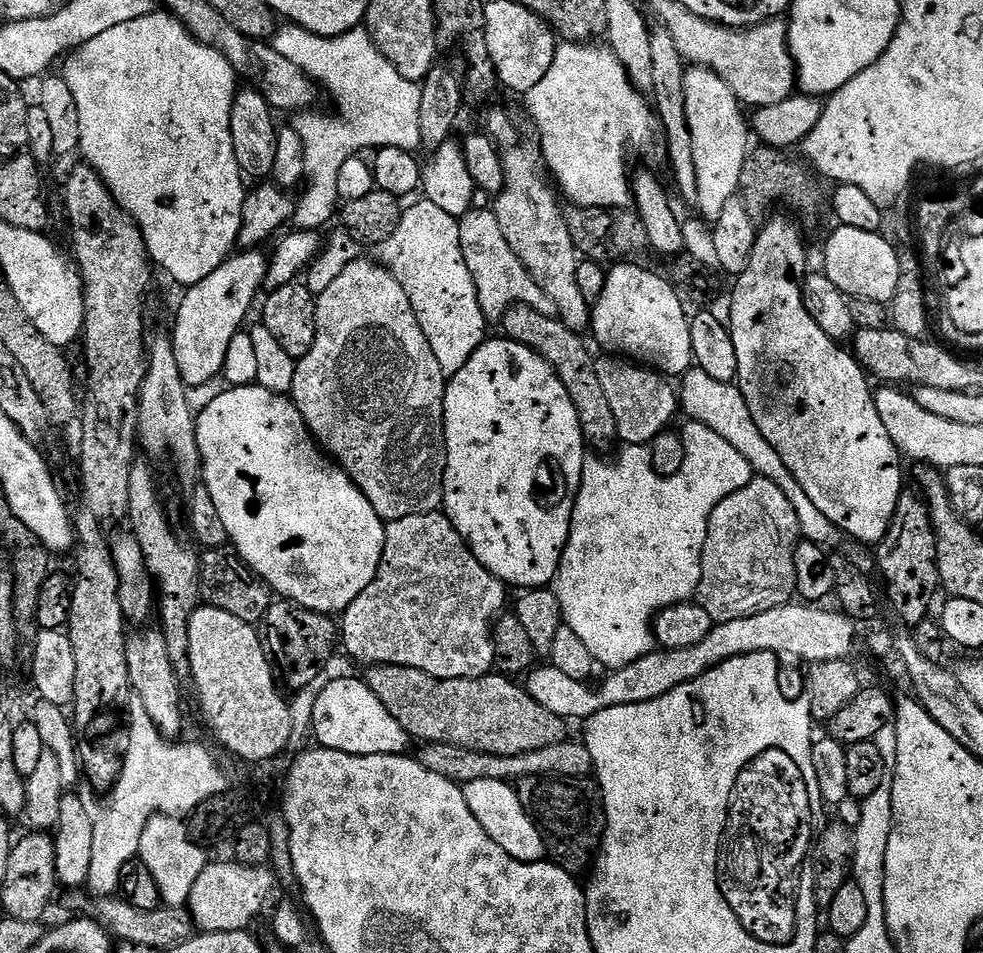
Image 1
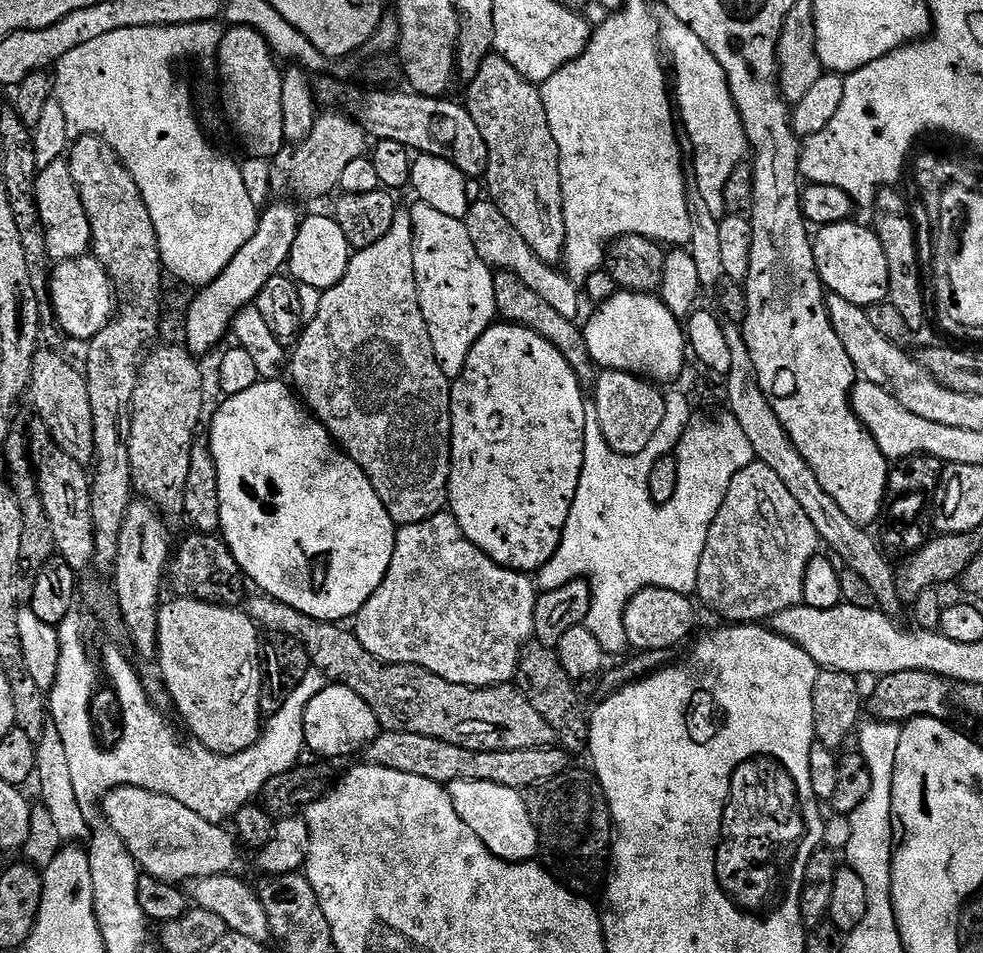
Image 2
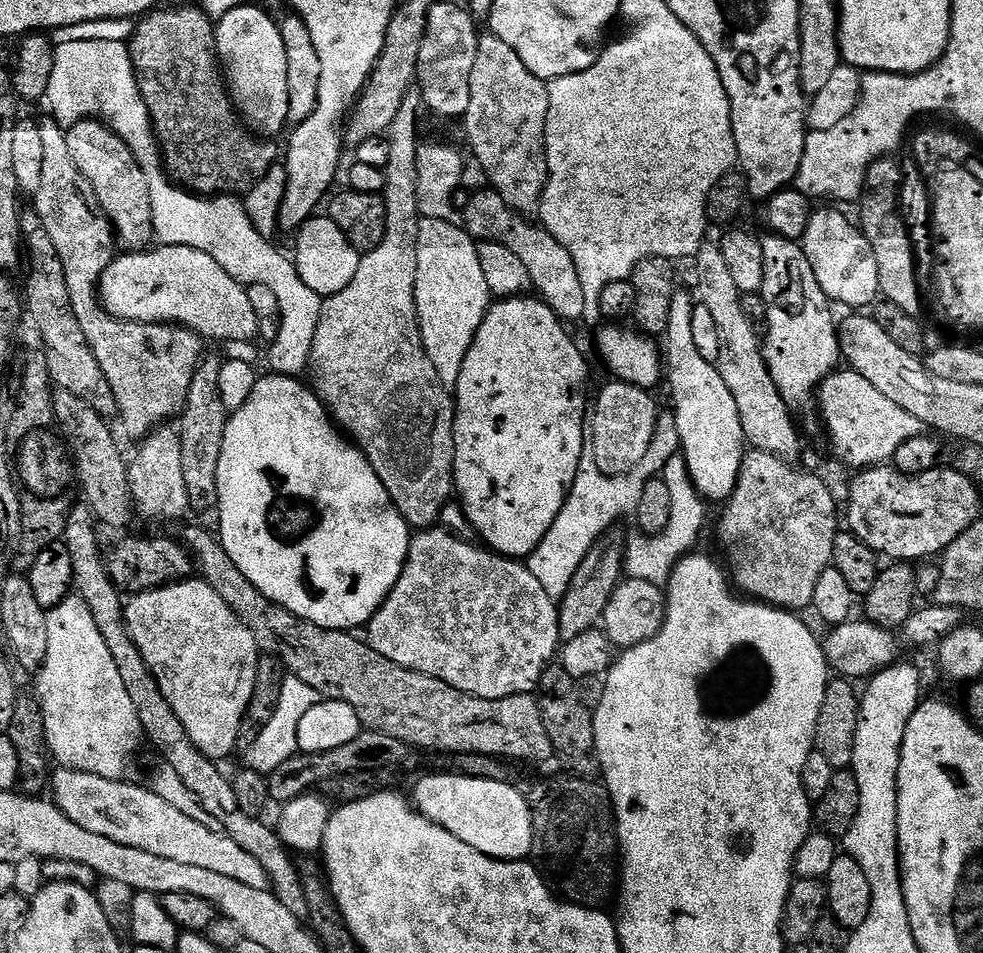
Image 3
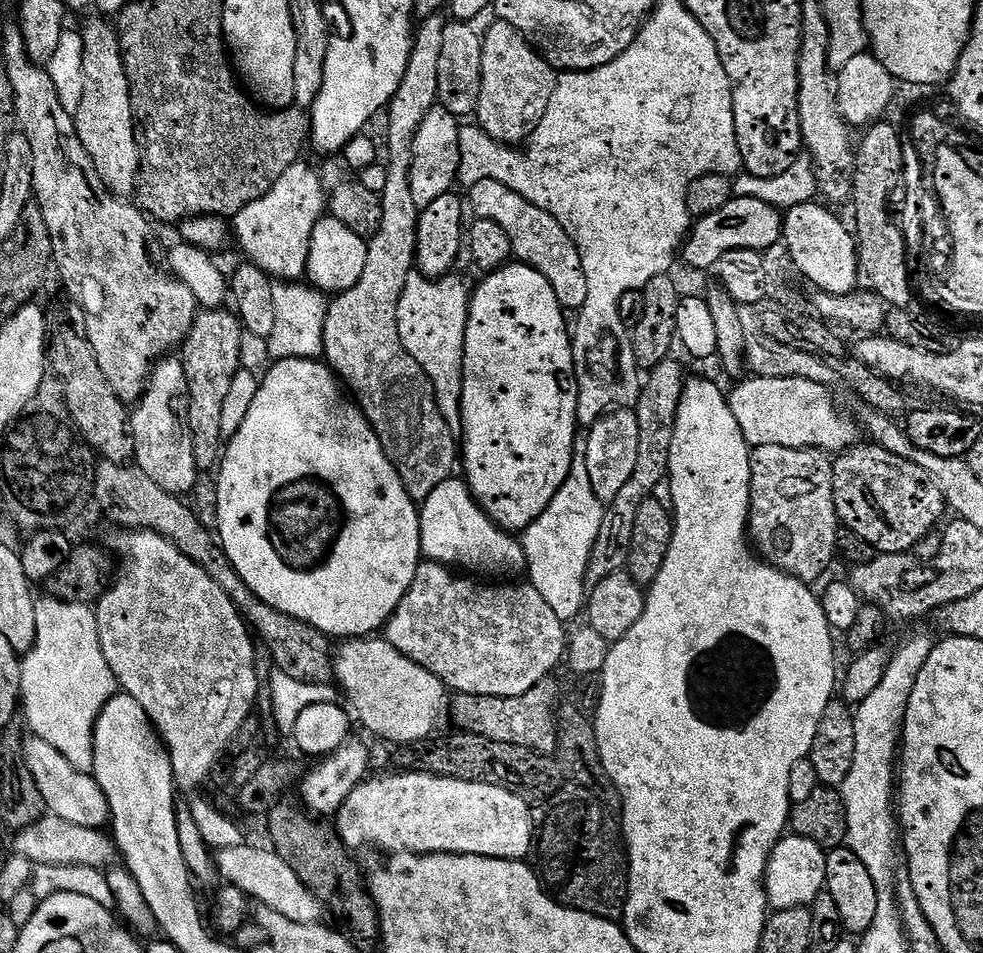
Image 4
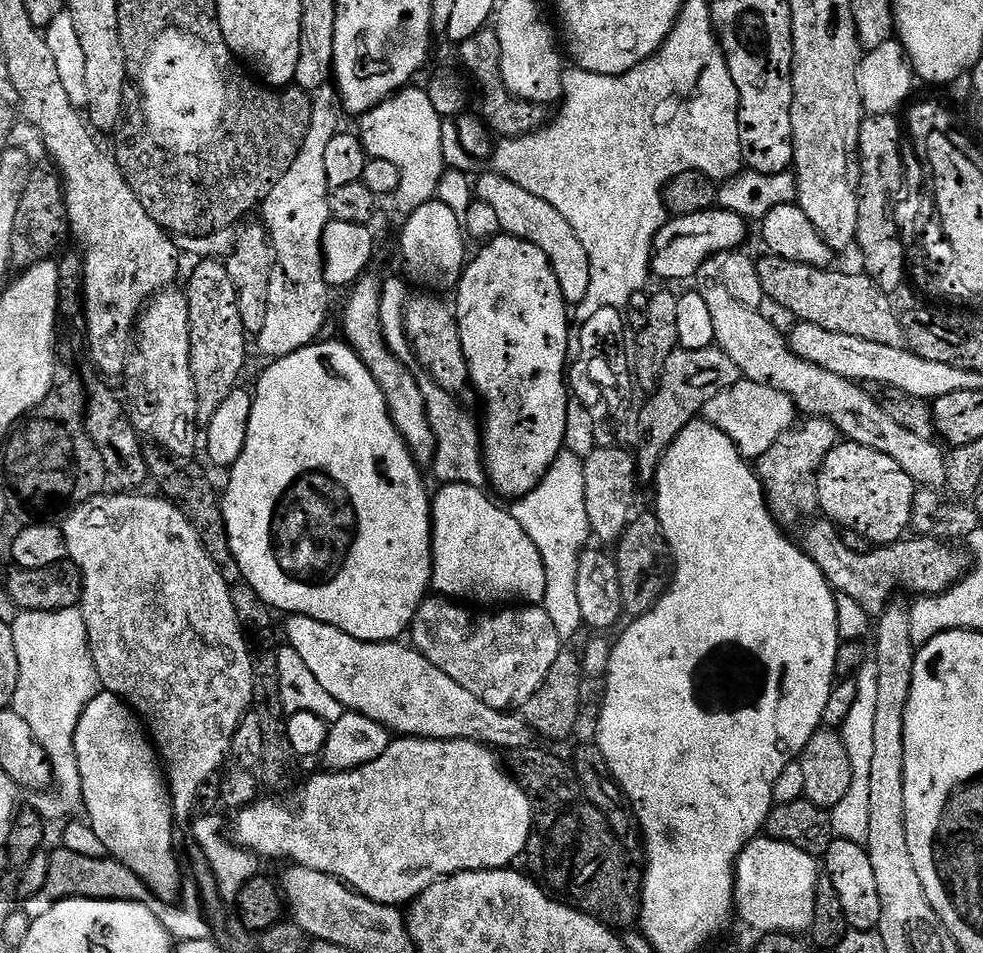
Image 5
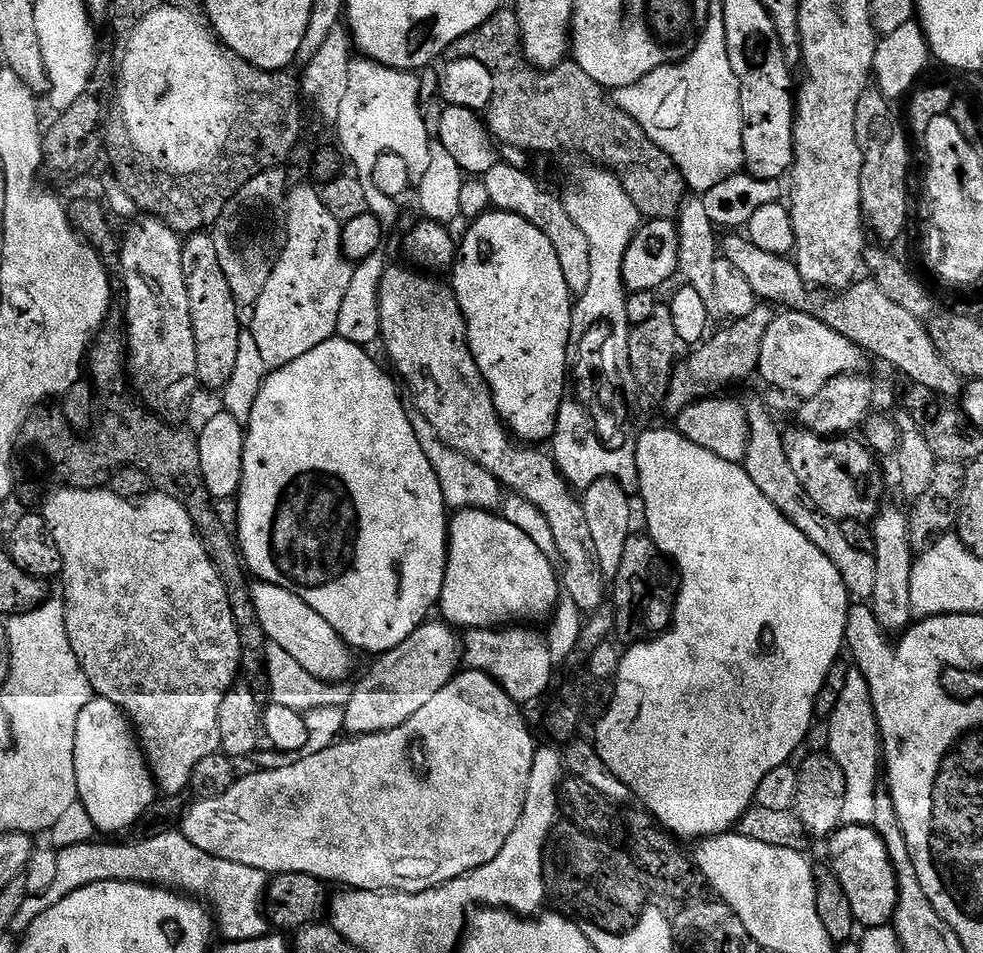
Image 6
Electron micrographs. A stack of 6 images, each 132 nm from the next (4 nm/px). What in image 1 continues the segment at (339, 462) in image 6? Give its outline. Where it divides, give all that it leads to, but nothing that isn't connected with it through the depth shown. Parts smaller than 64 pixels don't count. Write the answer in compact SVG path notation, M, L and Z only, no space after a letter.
M259 386L229 387L224 391L228 392L214 397L201 412L199 409L196 416L196 437L202 465L202 484L210 490L210 498L214 498L214 507L218 510L222 523L226 525L226 534L231 547L257 576L265 580L277 597L291 600L293 604L301 604L304 608L315 612L344 613L350 606L350 602L354 602L354 598L358 598L358 594L362 594L362 590L366 590L366 586L370 586L370 582L374 582L378 574L378 566L382 562L382 550L386 542L385 521L380 519L374 506L366 502L366 494L362 494L362 490L358 490L358 486L354 486L354 482L345 477L340 465L330 462L329 457L322 454L319 447L314 446L312 433L308 431L298 406L291 398Z

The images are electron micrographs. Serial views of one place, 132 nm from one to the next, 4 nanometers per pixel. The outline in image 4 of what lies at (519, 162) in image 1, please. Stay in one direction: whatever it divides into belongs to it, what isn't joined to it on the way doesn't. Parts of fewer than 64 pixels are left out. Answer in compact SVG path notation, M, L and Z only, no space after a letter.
M496 20L482 32L482 90L475 119L490 138L509 146L523 145L542 122L558 72L521 32L505 20Z

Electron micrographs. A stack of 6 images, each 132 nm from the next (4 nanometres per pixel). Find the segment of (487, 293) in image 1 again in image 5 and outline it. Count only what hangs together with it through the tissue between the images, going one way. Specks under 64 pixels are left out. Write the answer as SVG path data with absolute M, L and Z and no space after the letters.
M491 170L485 172L485 176L475 177L475 199L488 203L496 211L500 227L507 235L538 246L538 250L550 258L554 278L558 278L565 301L578 306L586 298L586 290L590 290L590 258L586 246L582 246L578 234L574 234L574 226L570 226L550 202L542 202L542 198L530 194L530 190L522 190L522 186L510 182L510 178L502 178Z

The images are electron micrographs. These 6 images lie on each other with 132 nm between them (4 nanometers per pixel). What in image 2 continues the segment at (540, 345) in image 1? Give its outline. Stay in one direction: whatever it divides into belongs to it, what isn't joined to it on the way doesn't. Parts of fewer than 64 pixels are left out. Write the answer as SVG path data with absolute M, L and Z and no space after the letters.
M501 271L495 273L494 302L496 303L496 315L501 321L517 324L542 334L542 338L546 338L546 342L550 342L550 346L554 346L558 354L562 354L562 358L570 362L581 385L588 386L595 381L598 369L596 363L590 358L590 350L586 350L586 338L581 325L570 318L562 318L562 314L558 314L558 310L553 310L550 302L545 302L540 295L534 294L534 290L530 290L530 286L526 286L526 282L518 278L518 274Z

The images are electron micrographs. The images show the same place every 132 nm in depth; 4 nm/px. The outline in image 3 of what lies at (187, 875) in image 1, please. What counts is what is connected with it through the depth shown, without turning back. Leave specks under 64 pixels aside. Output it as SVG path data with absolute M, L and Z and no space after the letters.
M63 766L57 769L50 776L54 803L64 811L66 818L70 818L70 822L78 822L82 830L102 834L102 838L110 838L110 842L118 842L122 846L134 846L136 850L158 854L158 858L170 858L170 862L215 870L245 886L254 886L254 890L269 887L268 875L258 858L246 854L246 850L242 850L242 846L223 831L206 830L202 822L194 822L190 814L182 814L178 806L170 806L170 802L151 787L139 788L136 784L127 784L124 778L111 780Z

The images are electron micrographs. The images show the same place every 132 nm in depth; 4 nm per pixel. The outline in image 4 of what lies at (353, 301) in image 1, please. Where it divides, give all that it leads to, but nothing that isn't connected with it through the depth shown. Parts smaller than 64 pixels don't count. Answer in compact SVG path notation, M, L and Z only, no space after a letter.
M440 14L425 16L419 21L412 38L410 62L406 66L406 74L402 74L402 86L398 86L394 98L387 106L389 160L386 160L386 190L380 193L382 226L378 226L378 234L374 234L368 241L366 270L362 270L362 278L358 278L355 286L339 293L329 303L322 355L328 367L336 373L343 387L350 393L360 413L368 419L370 426L378 434L382 450L386 450L390 462L398 470L410 498L417 502L430 498L437 486L453 479L455 472L452 471L455 468L457 471L458 468L457 433L438 410L434 386L426 370L422 370L422 366L418 366L418 362L414 362L414 358L406 354L402 338L398 334L398 302L402 298L402 290L406 290L406 282L414 275L414 269L417 267L416 239L421 208L414 206L414 190L410 190L412 151L417 130L422 126L426 114L430 114L430 110L438 104L438 58L442 54L442 34L449 23L442 17Z

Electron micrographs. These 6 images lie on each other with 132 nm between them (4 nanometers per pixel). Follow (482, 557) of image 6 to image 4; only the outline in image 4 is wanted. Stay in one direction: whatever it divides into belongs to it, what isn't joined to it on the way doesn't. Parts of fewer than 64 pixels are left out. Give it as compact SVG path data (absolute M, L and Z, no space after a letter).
M459 479L442 482L442 486L437 486L434 494L419 505L420 551L423 559L480 578L512 578L515 572L523 573L528 567L523 543L513 533L501 530L482 511L467 483Z

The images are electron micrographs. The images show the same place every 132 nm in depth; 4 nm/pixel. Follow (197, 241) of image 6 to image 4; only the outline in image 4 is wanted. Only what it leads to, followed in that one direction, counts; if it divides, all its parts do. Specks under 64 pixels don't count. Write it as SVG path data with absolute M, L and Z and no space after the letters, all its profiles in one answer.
M209 308L197 311L194 326L190 326L190 334L182 345L188 387L188 425L194 442L194 462L201 473L211 468L213 471L222 459L222 445L226 440L222 434L222 405L230 391L230 382L234 382L234 374L241 371L244 340L246 333L231 311Z

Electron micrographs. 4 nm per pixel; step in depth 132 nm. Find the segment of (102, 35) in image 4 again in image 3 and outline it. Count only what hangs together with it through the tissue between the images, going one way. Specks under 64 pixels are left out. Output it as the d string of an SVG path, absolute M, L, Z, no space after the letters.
M99 118L80 120L67 129L66 135L74 166L78 166L78 170L94 190L102 210L108 215L119 247L128 252L145 251L156 235L154 214L144 167L138 163L130 146Z

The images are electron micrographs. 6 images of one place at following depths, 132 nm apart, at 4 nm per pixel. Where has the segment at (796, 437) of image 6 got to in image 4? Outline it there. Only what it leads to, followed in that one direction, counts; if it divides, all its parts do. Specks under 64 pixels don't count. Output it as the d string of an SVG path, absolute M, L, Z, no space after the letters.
M868 442L857 443L847 452L839 453L832 465L834 478L834 506L836 515L840 517L843 527L854 530L858 538L866 538L877 553L887 554L899 552L908 554L920 539L937 527L939 520L946 513L944 495L938 490L936 483L928 477L926 470L914 466L906 458L898 458L898 454L890 454L885 448L877 448Z

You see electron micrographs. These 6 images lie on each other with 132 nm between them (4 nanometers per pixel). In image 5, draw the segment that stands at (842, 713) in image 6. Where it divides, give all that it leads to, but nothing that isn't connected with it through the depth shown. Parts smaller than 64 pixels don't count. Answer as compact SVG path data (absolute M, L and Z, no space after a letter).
M875 663L865 664L854 679L858 686L858 698L842 729L846 754L850 754L852 781L846 798L831 808L830 815L832 831L839 839L867 845L870 838L870 761L874 755L874 722L878 703L878 670Z

